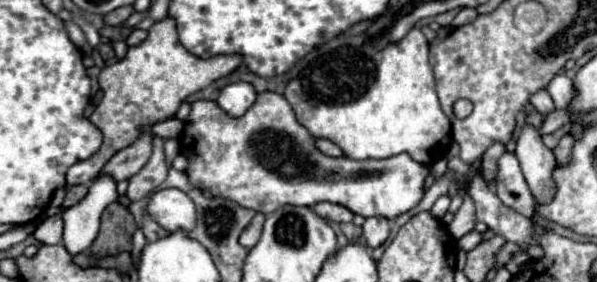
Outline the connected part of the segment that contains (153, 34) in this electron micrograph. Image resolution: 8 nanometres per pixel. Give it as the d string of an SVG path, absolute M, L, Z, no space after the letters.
M164 18L162 22L156 22L148 30L148 38L128 48L126 56L118 60L116 64L104 66L100 70L98 82L102 90L102 102L96 106L96 110L90 116L90 122L102 132L104 142L96 154L92 154L88 160L76 162L68 174L66 182L70 186L74 184L90 184L96 174L100 174L102 166L122 148L134 144L142 128L150 122L164 122L176 116L180 104L194 92L200 92L208 88L214 80L232 74L240 64L240 56L214 56L208 60L200 60L198 56L192 56L178 40L176 36L176 24L172 18Z

